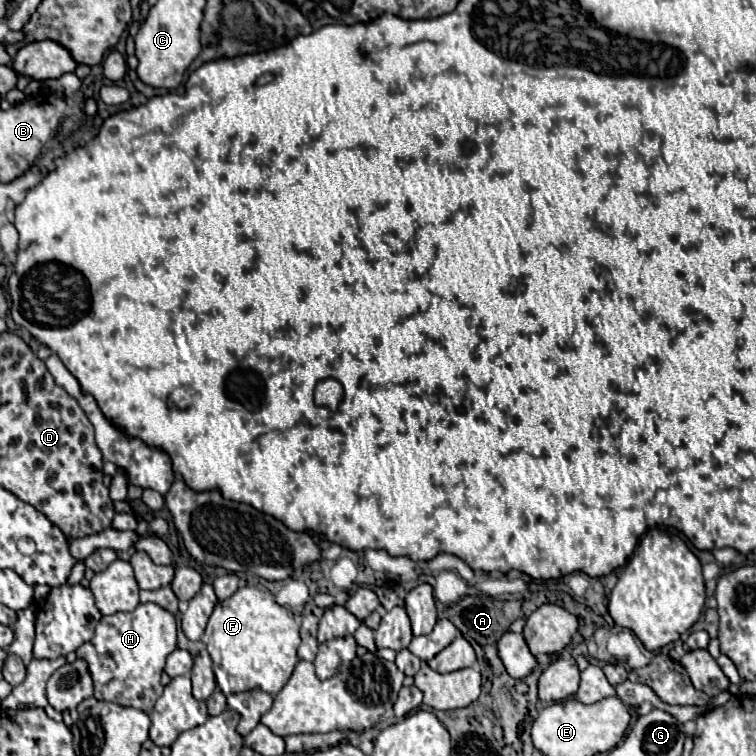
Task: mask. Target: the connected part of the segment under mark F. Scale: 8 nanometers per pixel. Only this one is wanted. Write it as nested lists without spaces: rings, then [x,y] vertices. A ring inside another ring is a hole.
[[[244,586],[236,590],[232,598],[219,601],[201,637],[212,656],[218,688],[224,694],[246,692],[252,688],[276,694],[298,664],[298,632],[300,626],[294,622],[292,612],[280,606],[270,592]]]

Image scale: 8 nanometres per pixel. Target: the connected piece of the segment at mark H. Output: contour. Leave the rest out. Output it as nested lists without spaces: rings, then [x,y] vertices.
[[[138,604],[128,614],[102,616],[96,626],[94,640],[76,650],[76,656],[88,662],[94,682],[94,696],[98,700],[118,702],[150,712],[162,694],[160,674],[166,656],[176,650],[176,620],[170,612],[156,604]]]

